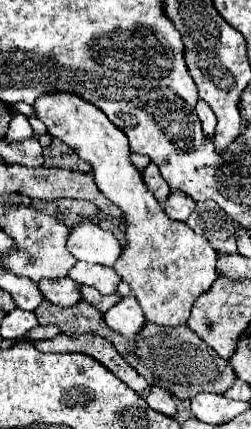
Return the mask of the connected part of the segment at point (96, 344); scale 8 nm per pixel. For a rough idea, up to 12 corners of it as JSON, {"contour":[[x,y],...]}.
{"contour":[[98,335],[36,341],[42,353],[84,353],[100,361],[132,391],[148,383]]}

